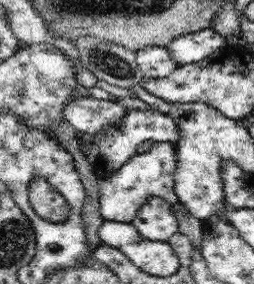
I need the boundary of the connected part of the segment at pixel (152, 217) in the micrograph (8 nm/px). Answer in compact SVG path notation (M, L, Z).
M156 196L147 198L147 202L137 210L131 224L141 237L159 239L161 242L168 242L179 226L173 207Z

